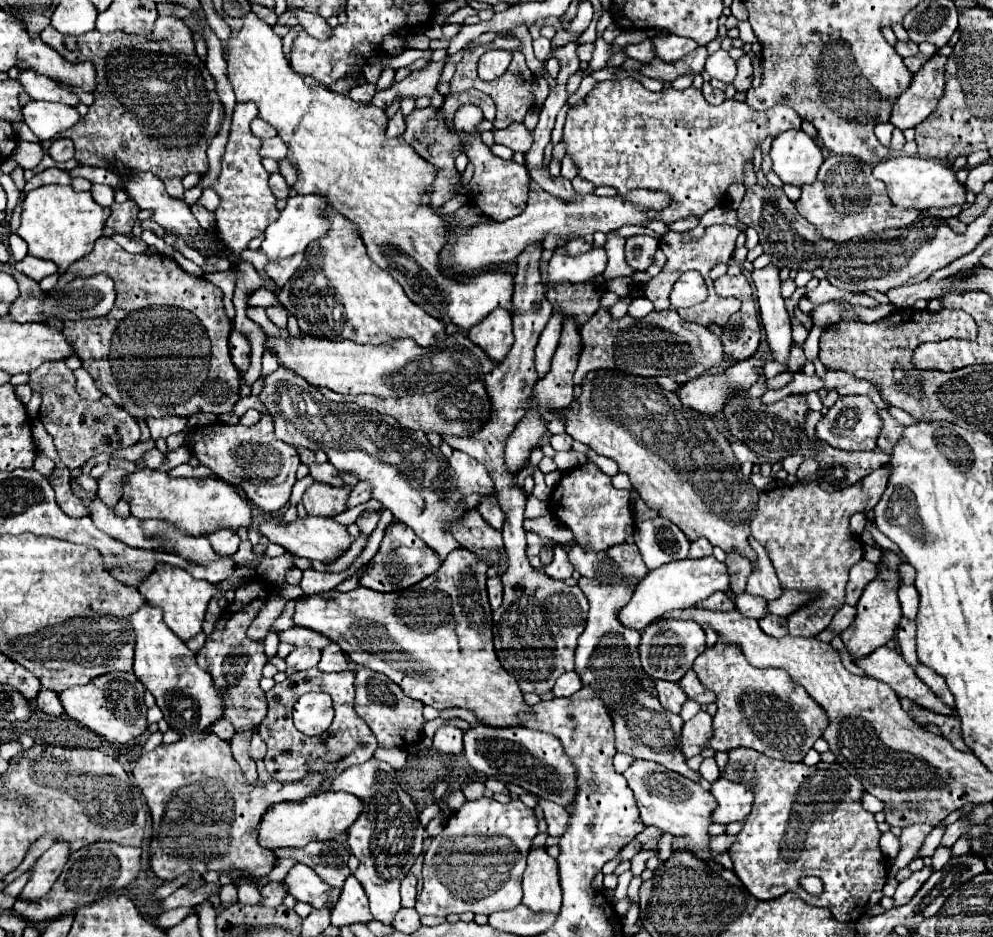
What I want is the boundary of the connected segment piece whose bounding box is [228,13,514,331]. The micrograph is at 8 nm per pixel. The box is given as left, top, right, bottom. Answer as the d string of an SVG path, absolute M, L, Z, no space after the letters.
M254 13L242 15L244 27L238 35L232 33L228 47L228 77L234 85L236 101L254 101L258 105L260 117L278 129L278 135L288 145L288 159L298 171L298 181L294 191L298 193L326 193L330 207L346 219L352 219L360 227L360 235L368 249L370 259L384 271L388 271L406 291L406 295L420 305L428 315L444 323L454 323L456 327L468 331L476 323L484 321L494 309L502 307L514 313L514 277L502 269L488 269L472 275L470 279L448 279L438 267L438 255L452 235L452 223L446 215L430 207L432 183L436 177L436 167L422 159L404 139L386 137L386 111L374 107L372 103L356 103L348 95L334 93L324 85L306 87L304 79L292 71L284 53L282 39L272 31L270 25L260 21Z

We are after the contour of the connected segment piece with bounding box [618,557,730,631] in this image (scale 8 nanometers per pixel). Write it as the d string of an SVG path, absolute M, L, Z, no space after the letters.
M714 557L672 561L672 563L666 563L664 567L648 571L648 575L638 583L630 603L618 611L618 621L624 627L642 631L648 623L662 617L664 613L674 609L694 607L698 601L704 601L706 597L710 597L714 591L726 591L728 587L730 583L728 583L726 565L716 561Z

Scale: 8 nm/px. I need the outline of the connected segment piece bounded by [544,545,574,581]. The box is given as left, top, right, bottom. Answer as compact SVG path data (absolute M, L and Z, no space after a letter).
M554 545L554 561L552 561L548 567L544 567L544 573L550 575L552 579L560 579L560 581L572 577L574 569L572 569L572 565L568 563L566 551L564 551L560 545Z

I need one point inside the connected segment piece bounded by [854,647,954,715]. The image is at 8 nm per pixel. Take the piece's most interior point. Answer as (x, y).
(886, 665)

